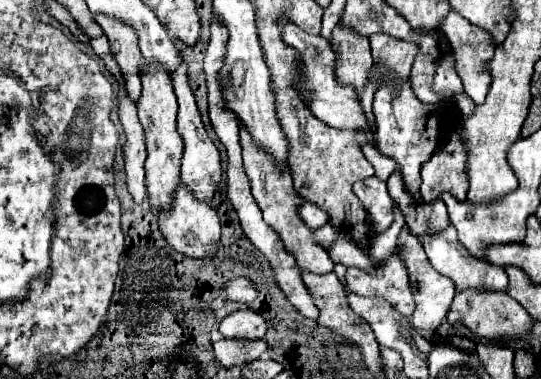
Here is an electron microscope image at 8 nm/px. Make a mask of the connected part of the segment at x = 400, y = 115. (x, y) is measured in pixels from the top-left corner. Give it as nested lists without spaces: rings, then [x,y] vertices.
[[[384,82],[378,92],[374,94],[374,116],[376,116],[376,146],[378,150],[392,158],[402,174],[404,186],[412,196],[420,196],[418,180],[420,180],[420,168],[422,162],[430,160],[436,144],[438,144],[438,114],[436,114],[436,104],[422,104],[410,84],[406,82],[398,96],[392,96],[388,88],[390,84]]]

